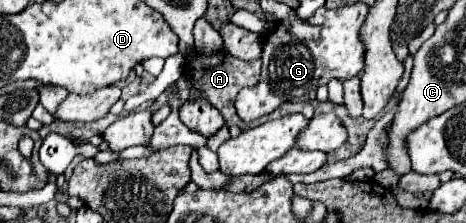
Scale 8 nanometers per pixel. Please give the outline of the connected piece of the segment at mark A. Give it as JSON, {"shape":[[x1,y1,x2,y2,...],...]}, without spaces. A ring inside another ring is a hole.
{"shape":[[222,50,222,52,214,54,214,56,200,56,200,54,196,54,196,56,188,58,186,64,184,64,184,74,192,76,192,78,196,80,198,90,204,94,204,98,210,100,212,106,216,106,216,108,222,110,222,116,224,116,226,124,228,124,228,126,238,126,240,130,248,130,248,128,260,126,260,124,264,124,264,122,268,122,268,120,274,120,274,118,280,118,280,116,286,116,286,114,292,114,292,112,302,112,304,116,312,116,312,114,314,114,314,108,312,108,312,104,310,104,308,100,294,100,294,102,288,100,286,104,280,104,274,112,266,114,266,116,259,118,256,122,250,122,250,124,244,122,244,120,236,114,234,100,236,100,236,96,238,96,238,92,240,92,242,88,254,88,254,84,258,84,260,66,262,66,260,60,244,62,244,60,238,60,238,58,230,56,226,50]]}

